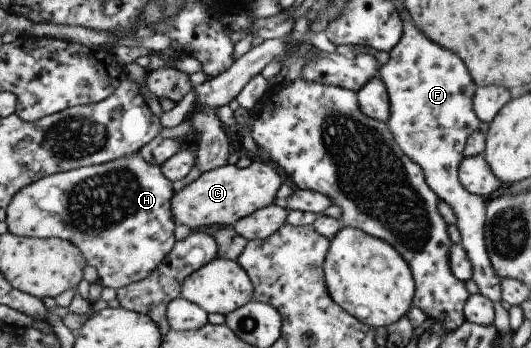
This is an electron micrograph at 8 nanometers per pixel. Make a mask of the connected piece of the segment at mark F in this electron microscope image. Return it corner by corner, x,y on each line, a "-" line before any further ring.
412,21
402,22
401,37
387,54
388,60
377,71
377,76
387,85
389,117
386,125
401,151
422,169
427,187
453,211
456,219
455,225
460,233
460,246
469,258
472,267
471,280
479,289
479,294
488,297
492,303
501,301
500,279
491,267
484,244
484,209
487,201
483,196
476,196
465,191
458,180
458,165
464,158
462,149
465,140
470,133
477,130
479,122
472,106
476,85
467,73
465,65
461,63
461,59
449,50
442,49
440,45
429,41
421,32
417,31

